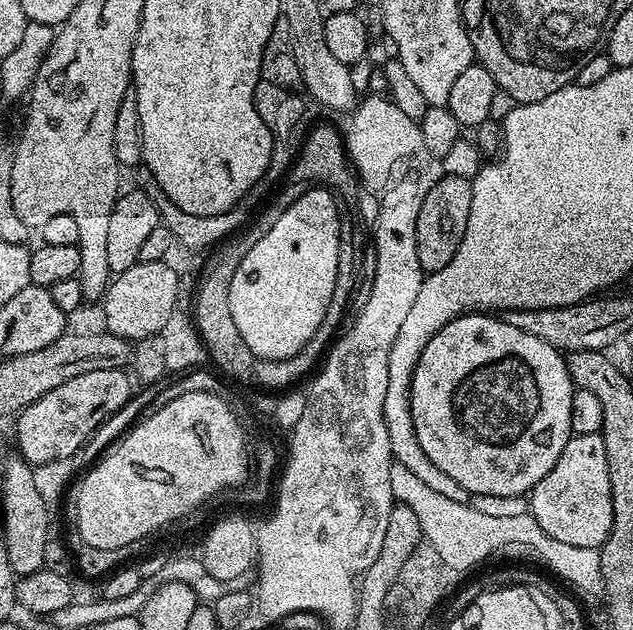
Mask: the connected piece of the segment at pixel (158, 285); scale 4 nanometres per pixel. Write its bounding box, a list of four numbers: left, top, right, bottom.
[102,261,180,341]

